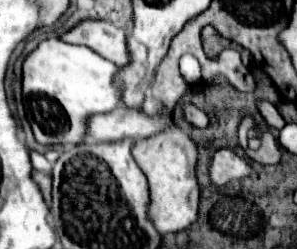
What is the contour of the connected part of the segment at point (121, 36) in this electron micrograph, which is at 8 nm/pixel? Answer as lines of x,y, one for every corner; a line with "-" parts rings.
84,21
66,35
62,41
74,45
86,45
98,55
110,59
118,67
130,63
130,51
126,47
126,33
110,21

